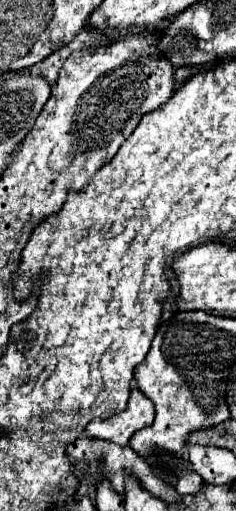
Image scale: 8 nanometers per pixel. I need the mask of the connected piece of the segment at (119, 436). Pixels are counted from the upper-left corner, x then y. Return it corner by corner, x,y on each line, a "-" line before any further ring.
133,389
127,411
121,411
109,419
93,419
85,429
85,437
127,445
135,431
149,427
153,423
153,417
155,417
153,403
145,399
145,395
139,389

